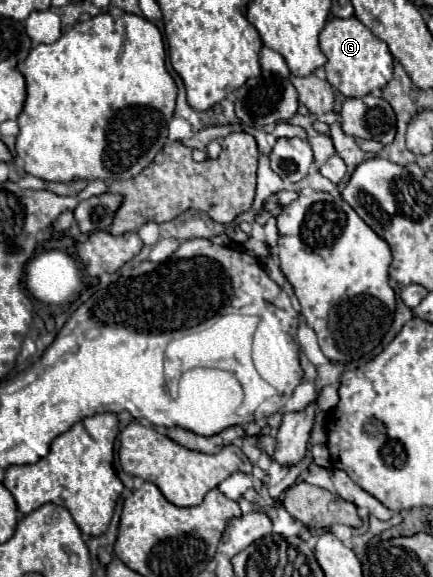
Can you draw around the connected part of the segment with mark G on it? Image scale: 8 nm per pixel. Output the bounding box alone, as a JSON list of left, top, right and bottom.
[319,18,393,98]

